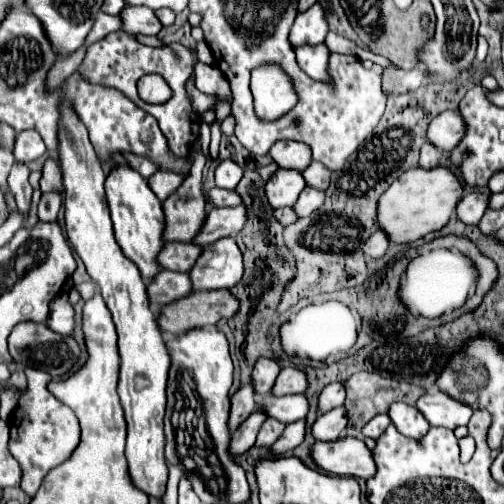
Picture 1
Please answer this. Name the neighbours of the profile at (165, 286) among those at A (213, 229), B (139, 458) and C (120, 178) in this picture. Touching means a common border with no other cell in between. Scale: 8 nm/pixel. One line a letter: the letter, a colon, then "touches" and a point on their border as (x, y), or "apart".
A: apart
B: touches (147, 297)
C: touches (154, 276)

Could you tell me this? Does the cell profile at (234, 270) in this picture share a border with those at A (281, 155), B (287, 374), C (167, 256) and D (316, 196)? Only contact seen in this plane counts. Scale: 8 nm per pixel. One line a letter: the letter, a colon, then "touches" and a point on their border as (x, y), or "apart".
A: apart
B: apart
C: touches (195, 260)
D: apart

